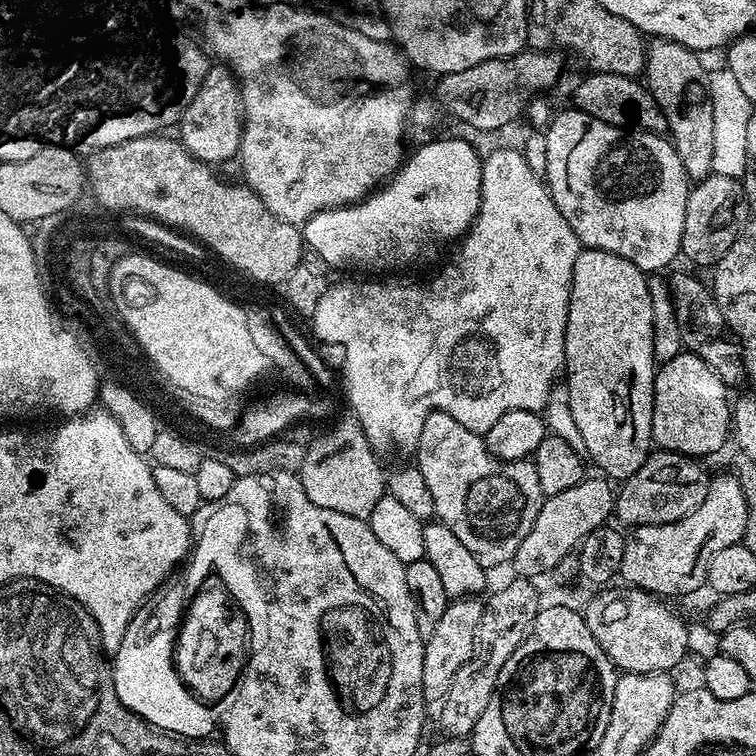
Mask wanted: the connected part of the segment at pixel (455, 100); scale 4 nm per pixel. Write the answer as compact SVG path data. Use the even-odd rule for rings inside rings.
M526 48L510 57L490 59L466 70L443 73L435 97L441 107L476 130L498 130L527 111L531 100L558 80L563 56L554 50Z

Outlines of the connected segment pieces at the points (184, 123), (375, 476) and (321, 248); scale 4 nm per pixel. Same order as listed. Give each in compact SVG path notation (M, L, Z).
M227 66L209 67L206 78L202 78L202 86L198 86L198 94L194 94L194 98L180 115L180 143L204 164L220 166L223 160L228 160L231 156L233 159L239 153L241 127L240 86L232 69Z
M351 414L342 416L332 424L337 423L333 428L326 429L317 438L316 444L307 445L298 475L306 498L314 502L314 506L367 521L374 506L378 506L378 498L386 494L386 472L384 476L376 461L379 460L377 453L372 451L358 418Z
M432 140L422 145L413 156L411 153L395 176L379 190L355 204L343 208L327 208L304 221L304 243L311 251L313 248L316 251L313 253L328 266L385 264L392 268L395 264L408 264L427 244L436 244L439 240L455 241L468 231L480 209L481 163L481 153L476 153L464 140Z

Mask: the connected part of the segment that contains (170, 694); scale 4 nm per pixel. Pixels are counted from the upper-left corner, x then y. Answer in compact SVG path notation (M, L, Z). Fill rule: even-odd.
M140 622L133 623L129 631L132 636L128 636L128 648L115 653L120 658L120 668L112 664L114 686L120 684L120 701L135 716L142 717L147 724L165 734L175 734L180 738L205 737L209 733L205 711L199 710L198 701L190 698L176 680L175 672L168 668L168 652L164 652L164 648L156 648L156 640L164 640L164 636L156 636L156 628L152 628L152 624L148 624L148 632L140 632ZM136 668L168 668L168 672L152 672L152 680L148 680L148 672L140 676Z

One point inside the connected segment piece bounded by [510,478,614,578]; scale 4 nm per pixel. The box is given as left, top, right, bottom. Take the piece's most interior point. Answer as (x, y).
(566, 519)

